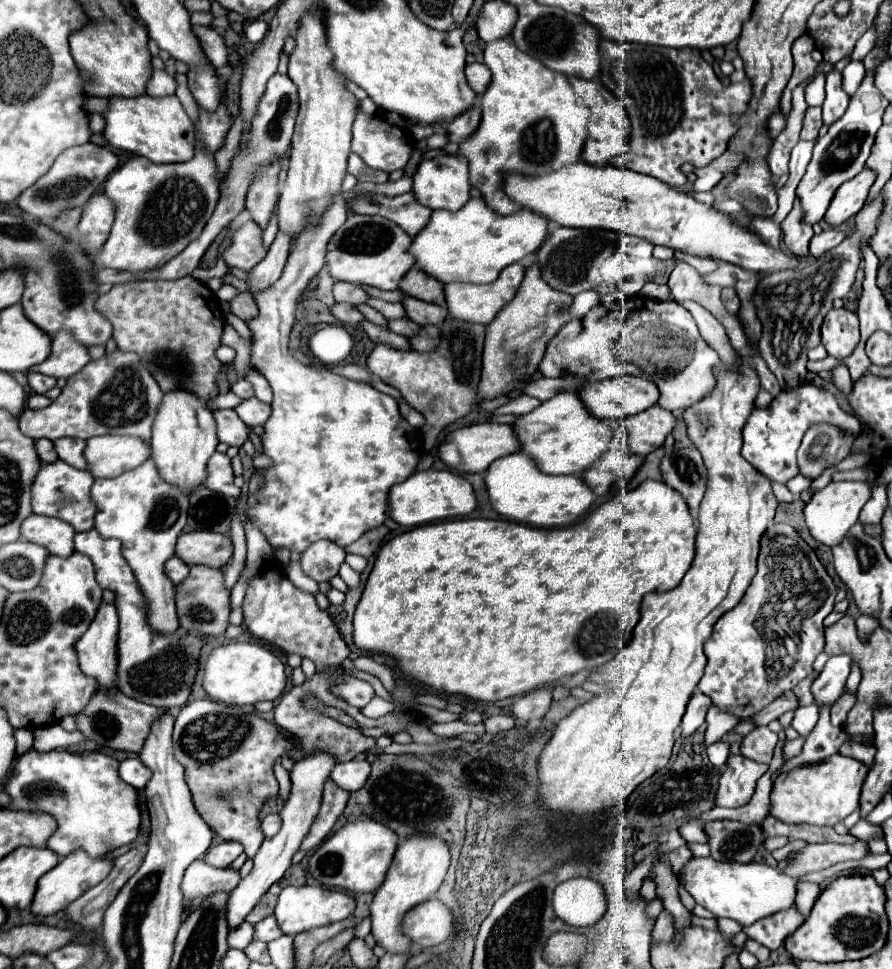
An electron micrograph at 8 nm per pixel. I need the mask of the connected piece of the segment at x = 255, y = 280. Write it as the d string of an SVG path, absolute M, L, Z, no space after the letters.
M278 232L266 258L248 272L248 280L246 280L248 288L252 292L262 292L264 288L270 288L280 278L284 264L288 260L288 254L290 254L290 240L288 240L288 236Z

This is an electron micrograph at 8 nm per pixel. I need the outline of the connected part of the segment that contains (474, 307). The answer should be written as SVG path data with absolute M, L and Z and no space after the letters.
M512 264L500 272L500 276L490 282L490 284L464 284L464 282L450 282L446 284L446 304L452 316L458 320L468 320L468 322L478 322L478 324L490 324L494 316L500 312L504 304L508 304L516 292L520 282L524 280L524 266L522 264Z

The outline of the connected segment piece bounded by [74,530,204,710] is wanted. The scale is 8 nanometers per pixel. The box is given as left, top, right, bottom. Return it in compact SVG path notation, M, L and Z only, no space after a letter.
M96 530L80 532L74 536L74 550L90 556L96 580L104 590L116 592L116 608L120 616L120 632L118 632L118 688L126 696L140 700L144 704L152 704L156 708L174 708L184 706L190 696L190 686L196 678L198 656L204 644L196 634L172 634L164 636L152 632L146 626L146 608L144 598L140 596L140 588L136 578L132 576L128 562L120 552L120 540L102 538Z

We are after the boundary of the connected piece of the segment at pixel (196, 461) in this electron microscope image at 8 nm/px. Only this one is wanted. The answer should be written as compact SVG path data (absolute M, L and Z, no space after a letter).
M174 390L166 392L152 424L152 458L160 468L164 480L180 486L184 492L190 492L204 482L206 464L218 446L216 422L212 410L206 408L206 402L192 392Z

